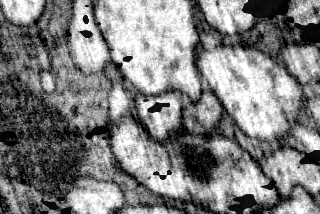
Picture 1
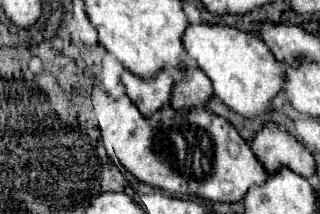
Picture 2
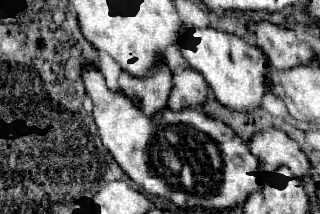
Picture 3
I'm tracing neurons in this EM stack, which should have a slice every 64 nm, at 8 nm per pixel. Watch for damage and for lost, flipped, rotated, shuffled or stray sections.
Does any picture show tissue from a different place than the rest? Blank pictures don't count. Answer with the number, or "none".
none

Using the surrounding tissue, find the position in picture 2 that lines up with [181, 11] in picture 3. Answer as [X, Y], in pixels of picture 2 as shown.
[177, 0]

